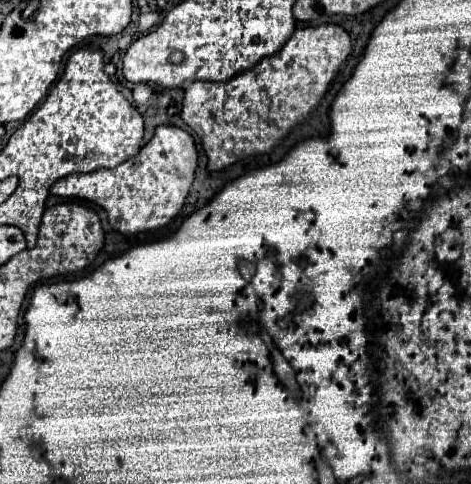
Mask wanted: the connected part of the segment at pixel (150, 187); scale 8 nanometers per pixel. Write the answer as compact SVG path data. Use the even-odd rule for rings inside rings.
M157 126L153 138L127 162L111 170L71 174L51 186L51 194L63 198L85 198L109 214L109 224L121 234L139 234L167 226L183 208L195 180L197 148L193 138L177 126Z

